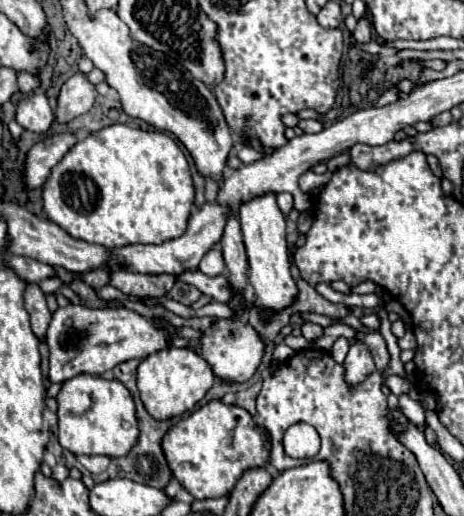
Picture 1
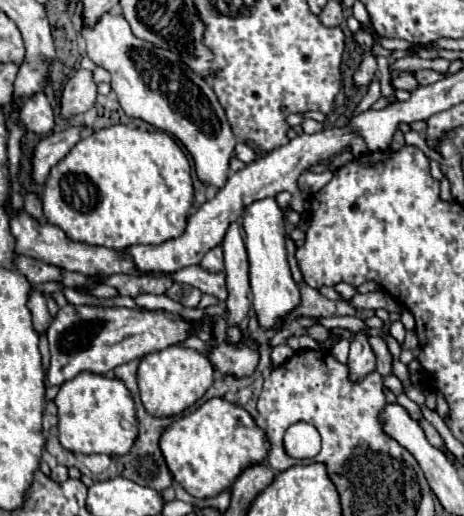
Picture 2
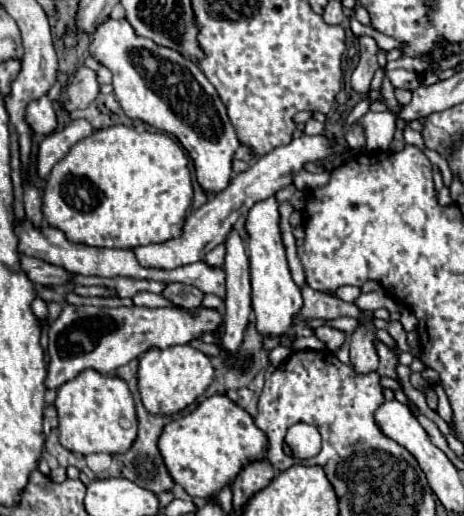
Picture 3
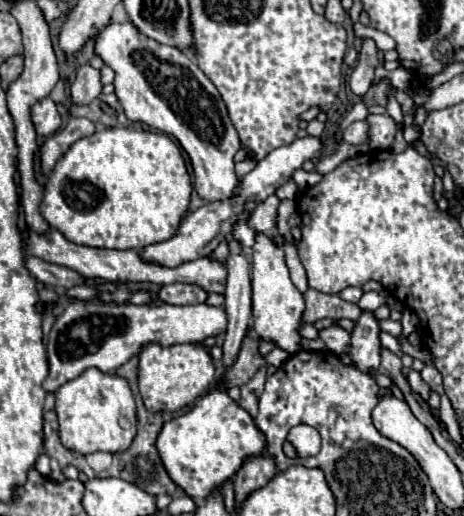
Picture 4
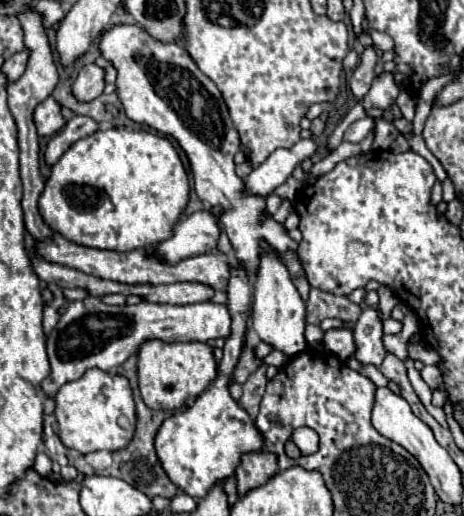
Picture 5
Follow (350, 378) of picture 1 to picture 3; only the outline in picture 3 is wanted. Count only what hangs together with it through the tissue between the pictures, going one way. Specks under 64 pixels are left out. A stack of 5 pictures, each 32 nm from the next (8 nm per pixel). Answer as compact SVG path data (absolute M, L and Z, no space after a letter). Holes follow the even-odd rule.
M364 318L362 326L350 336L350 366L354 368L354 372L368 374L378 368L374 338L374 326L368 318Z

